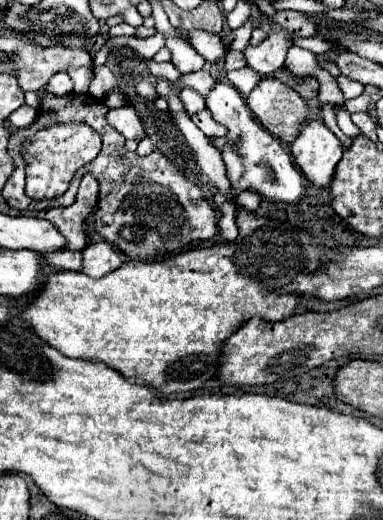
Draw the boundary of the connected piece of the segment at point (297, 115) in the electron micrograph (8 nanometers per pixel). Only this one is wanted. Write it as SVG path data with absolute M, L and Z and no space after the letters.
M262 77L262 81L246 97L246 103L250 111L254 113L254 117L260 121L260 125L266 127L272 135L276 135L286 145L290 145L298 137L298 131L306 123L306 117L308 117L306 101L288 85L270 77Z

